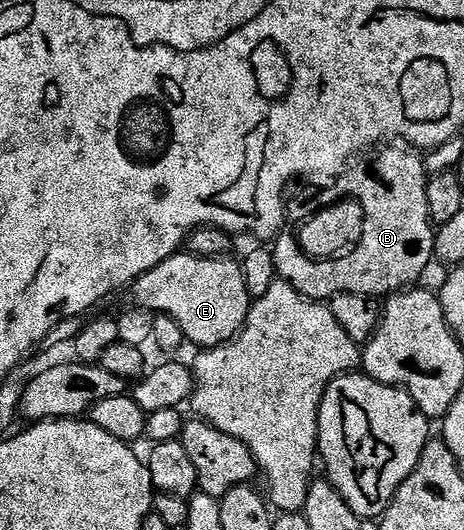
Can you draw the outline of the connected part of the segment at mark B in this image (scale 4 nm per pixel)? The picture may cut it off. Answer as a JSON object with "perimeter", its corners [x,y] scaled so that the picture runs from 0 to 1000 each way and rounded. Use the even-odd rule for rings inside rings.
{"perimeter":[[[825,277],[808,292],[808,304],[782,304],[776,311],[759,309],[718,349],[718,355],[731,362],[733,374],[772,379],[787,398],[778,458],[750,485],[728,485],[724,492],[679,492],[657,483],[634,438],[610,436],[591,449],[588,479],[599,528],[619,530],[668,568],[705,572],[716,560],[737,553],[825,564],[836,557],[888,543],[901,532],[894,528],[927,504],[929,492],[933,494],[942,432],[925,406],[925,368],[920,366],[925,328],[912,311],[912,296],[886,277]]]}

